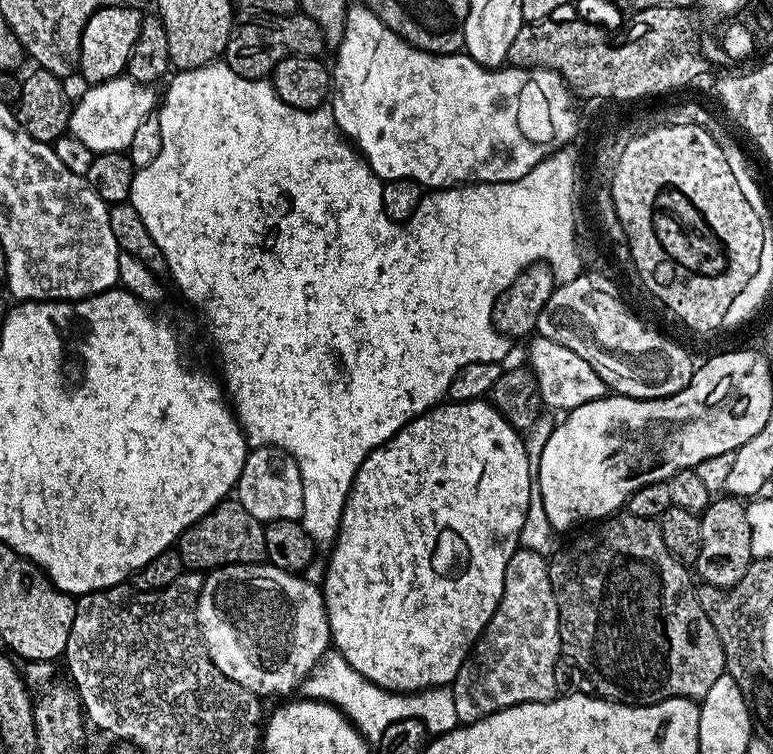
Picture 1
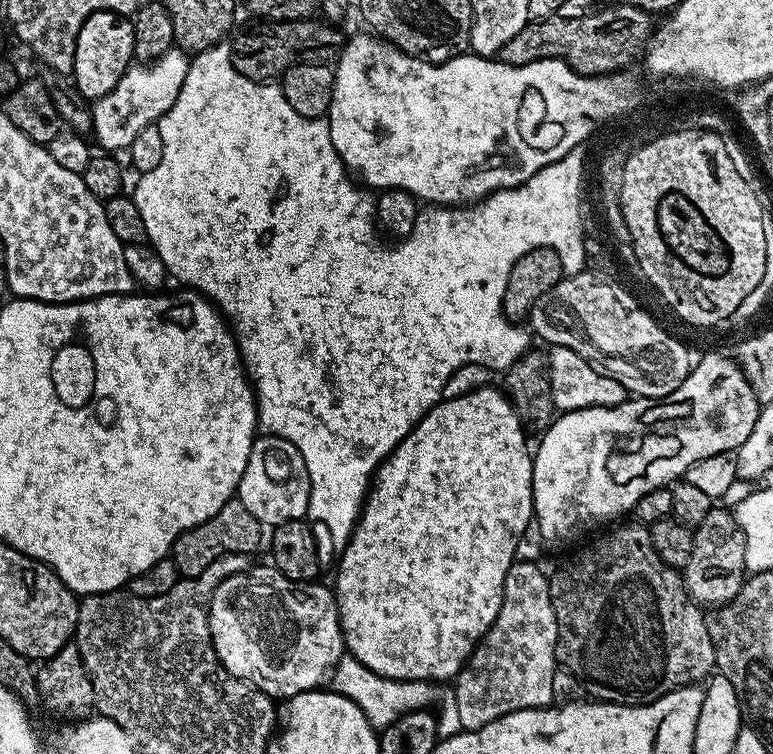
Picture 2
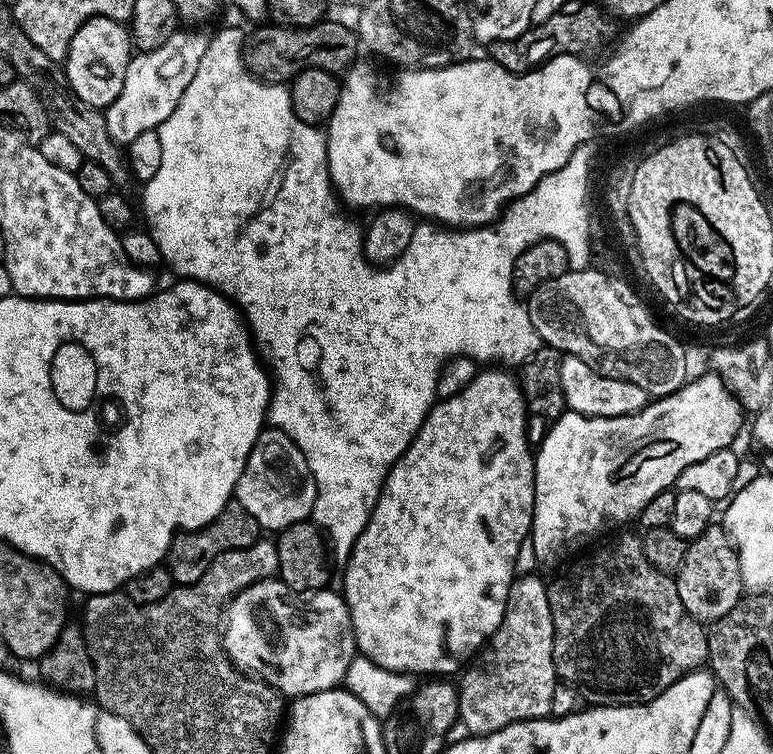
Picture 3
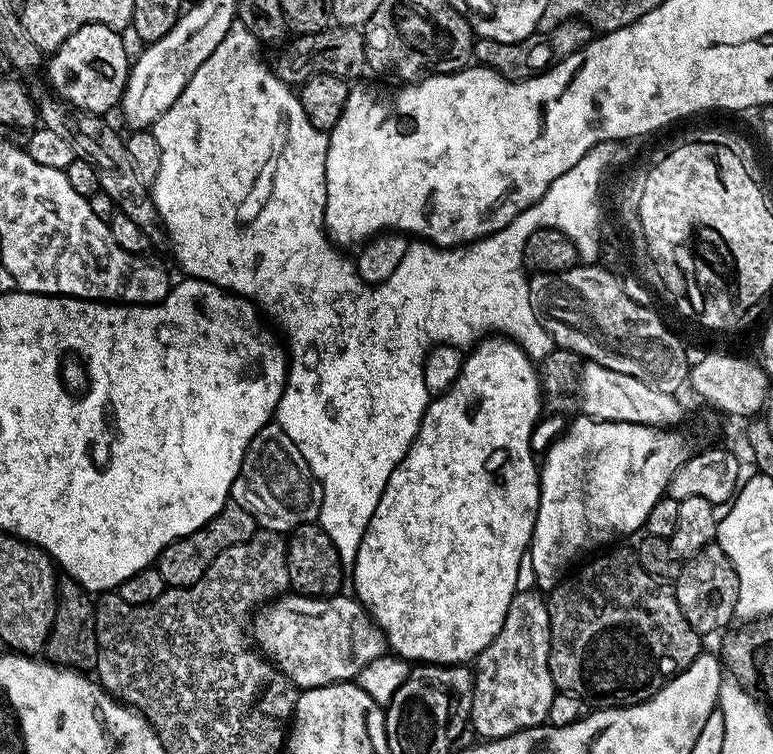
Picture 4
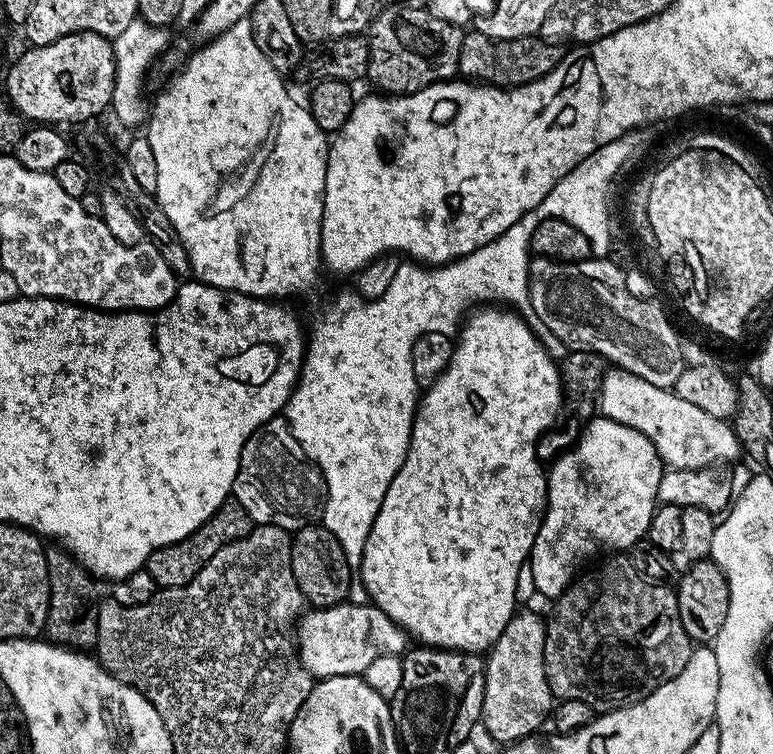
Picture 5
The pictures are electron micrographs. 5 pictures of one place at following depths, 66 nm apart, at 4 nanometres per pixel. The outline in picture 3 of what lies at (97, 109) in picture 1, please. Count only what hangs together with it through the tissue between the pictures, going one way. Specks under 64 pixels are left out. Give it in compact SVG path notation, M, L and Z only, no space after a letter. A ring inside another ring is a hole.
M204 30L188 31L192 32L176 31L173 36L166 38L166 42L162 42L162 46L158 46L158 50L133 55L126 70L126 82L122 82L122 94L118 94L118 98L114 98L114 102L110 102L110 106L103 109L106 130L110 130L110 138L114 138L117 144L127 146L134 142L134 138L138 138L138 134L159 129L160 124L166 122L170 114L174 114L174 106L178 106L182 94L186 94L186 86L190 86L194 74L198 74L198 62L202 62L202 54L206 54L210 39L209 33L200 32Z

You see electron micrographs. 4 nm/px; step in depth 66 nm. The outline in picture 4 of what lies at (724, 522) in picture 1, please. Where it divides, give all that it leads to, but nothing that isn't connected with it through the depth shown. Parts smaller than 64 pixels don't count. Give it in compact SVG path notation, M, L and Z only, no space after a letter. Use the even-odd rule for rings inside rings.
M718 543L707 544L694 557L687 557L681 565L678 578L673 581L672 589L675 597L678 598L683 617L701 636L707 636L724 627L727 629L730 620L735 619L738 574L733 570L733 564Z

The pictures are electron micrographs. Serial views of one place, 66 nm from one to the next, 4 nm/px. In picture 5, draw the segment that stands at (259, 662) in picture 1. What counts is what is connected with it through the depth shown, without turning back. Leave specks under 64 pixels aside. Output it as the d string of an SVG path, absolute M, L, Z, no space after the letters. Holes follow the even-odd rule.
M371 602L352 603L335 604L329 608L313 607L301 615L294 636L298 641L300 661L313 678L358 676L370 662L374 662L374 658L400 656L405 651L403 628Z

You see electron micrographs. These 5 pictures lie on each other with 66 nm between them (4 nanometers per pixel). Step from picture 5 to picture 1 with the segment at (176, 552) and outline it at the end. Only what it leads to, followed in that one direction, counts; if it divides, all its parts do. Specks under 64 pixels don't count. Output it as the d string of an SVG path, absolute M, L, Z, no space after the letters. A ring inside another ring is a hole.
M235 498L223 500L202 519L191 524L180 535L178 551L185 569L201 574L207 574L214 568L224 568L228 564L263 564L268 559L264 524Z

